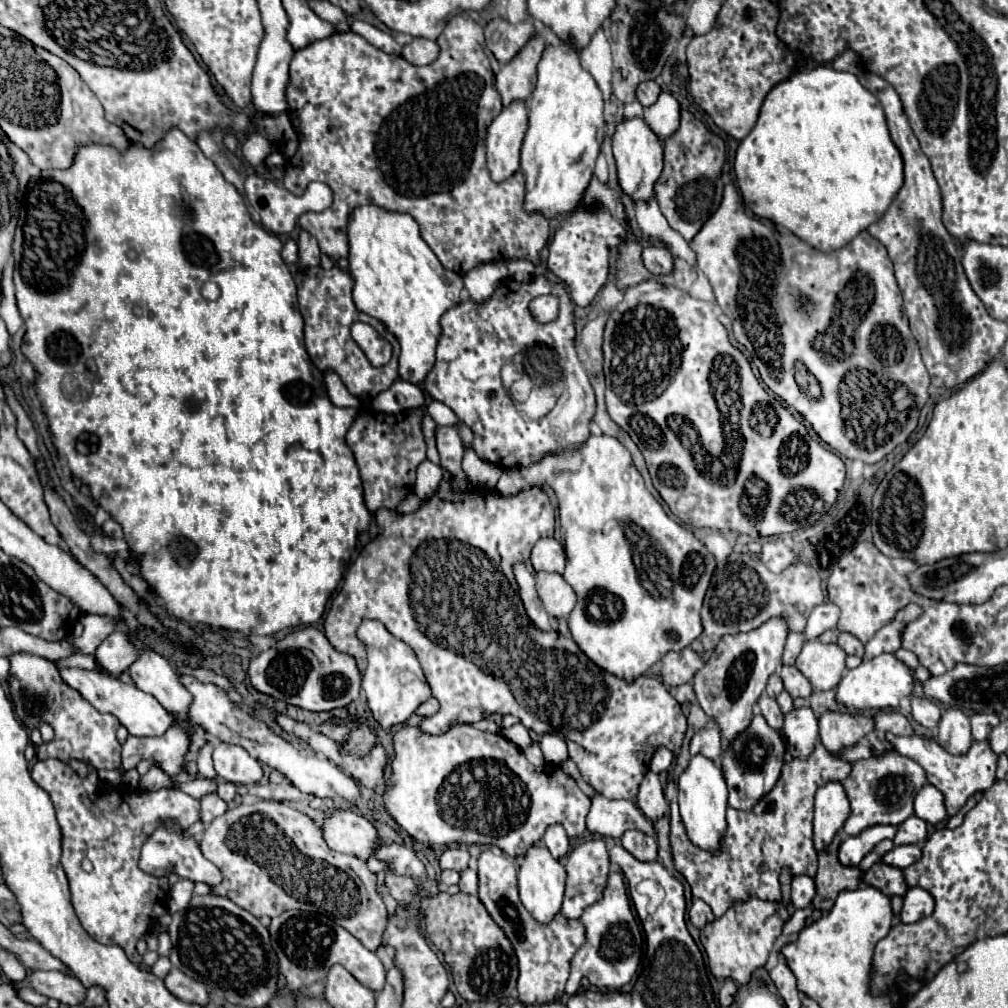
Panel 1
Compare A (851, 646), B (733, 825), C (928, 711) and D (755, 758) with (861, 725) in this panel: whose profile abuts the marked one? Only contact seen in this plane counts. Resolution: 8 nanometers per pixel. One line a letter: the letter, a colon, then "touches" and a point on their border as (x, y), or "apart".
A: apart
B: touches (827, 748)
C: apart
D: apart

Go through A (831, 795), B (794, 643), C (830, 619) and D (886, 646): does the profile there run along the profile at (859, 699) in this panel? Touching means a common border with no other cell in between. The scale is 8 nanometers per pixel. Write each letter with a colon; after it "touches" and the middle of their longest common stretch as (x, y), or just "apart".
A: apart
B: apart
C: apart
D: touches (878, 655)

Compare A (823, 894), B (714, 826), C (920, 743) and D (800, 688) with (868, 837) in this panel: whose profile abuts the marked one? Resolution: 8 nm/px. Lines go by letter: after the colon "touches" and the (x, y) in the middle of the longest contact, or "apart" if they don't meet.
A: touches (838, 857)
B: apart
C: apart
D: apart

